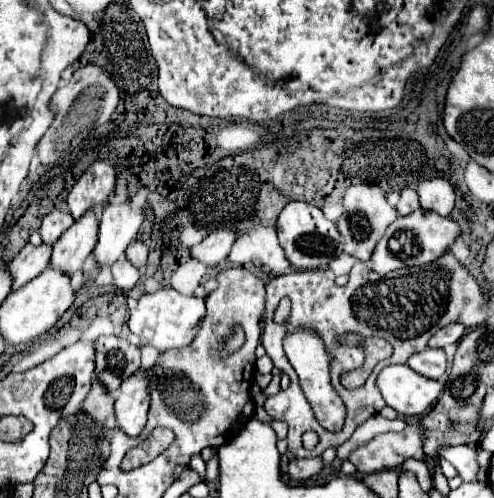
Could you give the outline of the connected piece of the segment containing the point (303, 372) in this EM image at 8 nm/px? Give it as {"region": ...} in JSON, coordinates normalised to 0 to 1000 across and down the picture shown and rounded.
{"region":[[[599,663],[595,671],[583,671],[575,679],[575,707],[591,731],[591,739],[599,743],[603,759],[607,759],[607,779],[619,795],[619,803],[628,807],[640,843],[648,847],[648,855],[656,855],[660,863],[688,863],[696,851],[696,835],[700,835],[700,819],[688,803],[688,795],[680,791],[680,783],[668,771],[668,715],[652,691],[652,683],[623,663]]]}

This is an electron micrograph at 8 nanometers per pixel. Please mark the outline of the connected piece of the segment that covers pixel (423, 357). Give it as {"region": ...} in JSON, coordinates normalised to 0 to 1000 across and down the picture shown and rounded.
{"region":[[[858,699],[826,723],[826,735],[862,759],[887,763],[903,747],[903,711],[895,699]]]}

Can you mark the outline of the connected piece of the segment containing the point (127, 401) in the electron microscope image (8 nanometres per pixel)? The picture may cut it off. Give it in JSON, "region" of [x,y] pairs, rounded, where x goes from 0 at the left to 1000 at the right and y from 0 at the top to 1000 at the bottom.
{"region":[[[279,743],[263,759],[255,759],[235,795],[235,843],[243,859],[259,876],[279,876],[296,851],[296,831],[304,815],[300,775],[308,771],[304,759],[308,743]]]}

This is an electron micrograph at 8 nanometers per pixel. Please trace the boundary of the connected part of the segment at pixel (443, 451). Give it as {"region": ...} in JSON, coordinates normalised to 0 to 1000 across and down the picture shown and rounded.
{"region":[[[919,896],[919,900],[891,900],[887,916],[903,920],[935,956],[939,968],[962,968],[968,952],[968,928],[964,928],[964,904],[951,896]]]}

